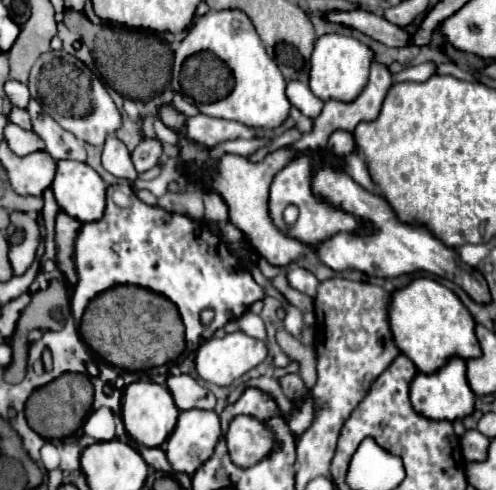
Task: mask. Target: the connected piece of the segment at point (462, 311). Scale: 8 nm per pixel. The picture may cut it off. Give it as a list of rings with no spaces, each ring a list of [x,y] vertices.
[[[416,278],[406,288],[392,294],[390,328],[394,342],[424,374],[434,374],[450,358],[480,358],[480,344],[474,326],[476,322],[460,298],[432,278]]]

